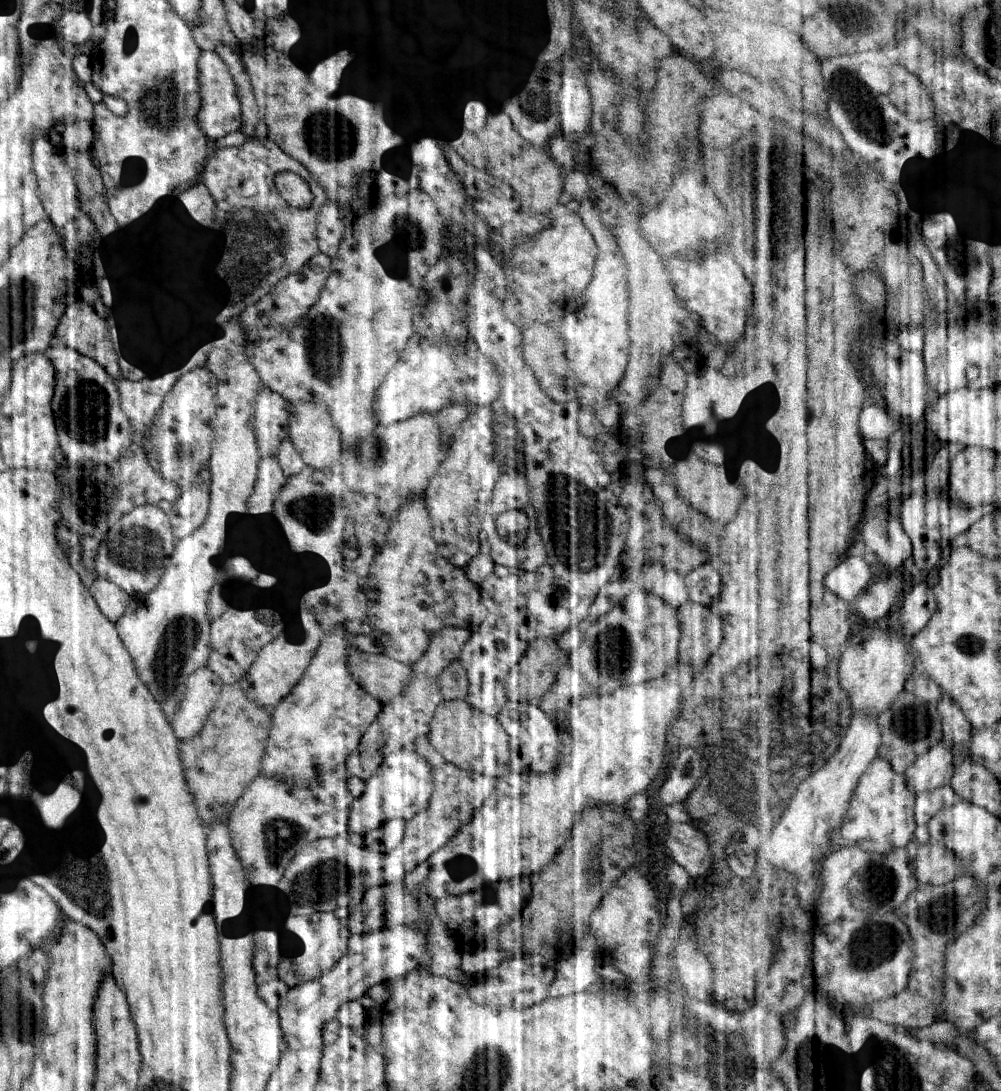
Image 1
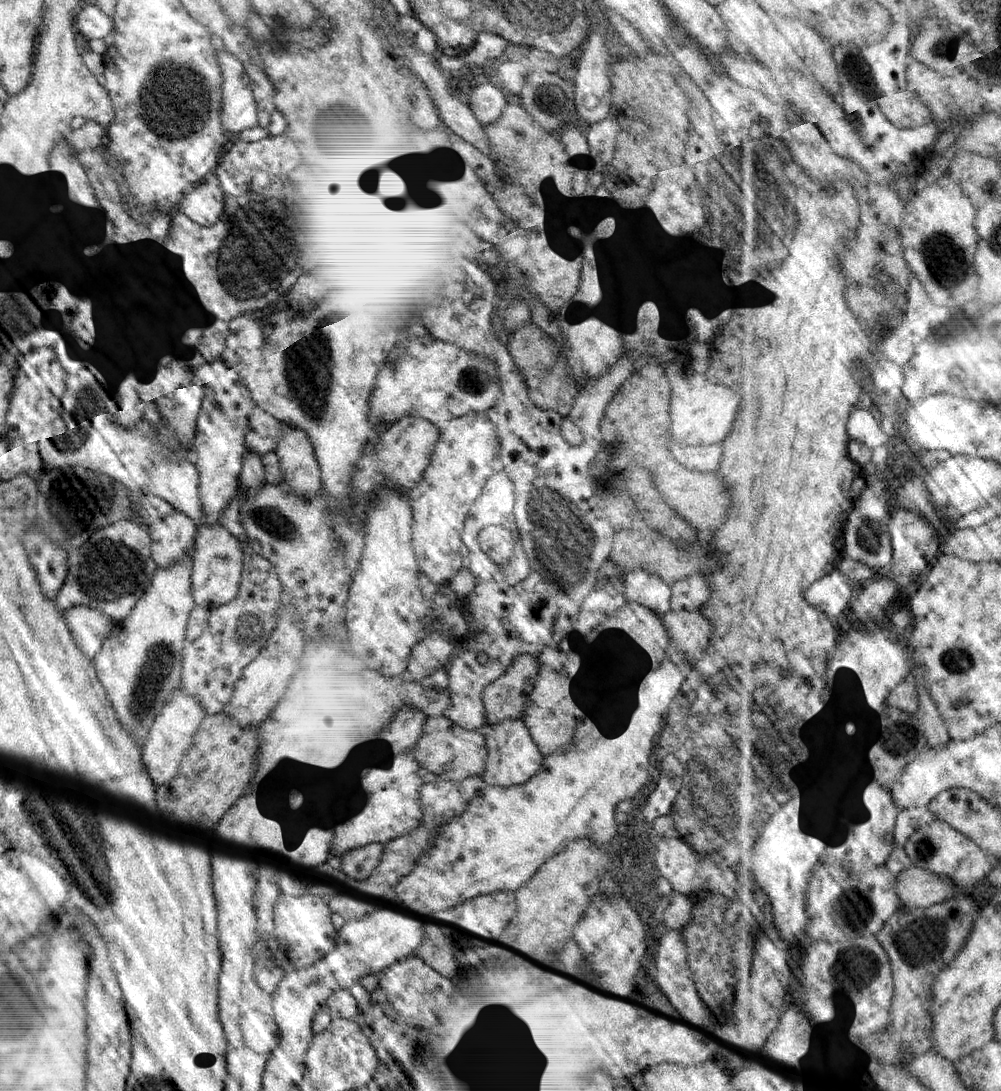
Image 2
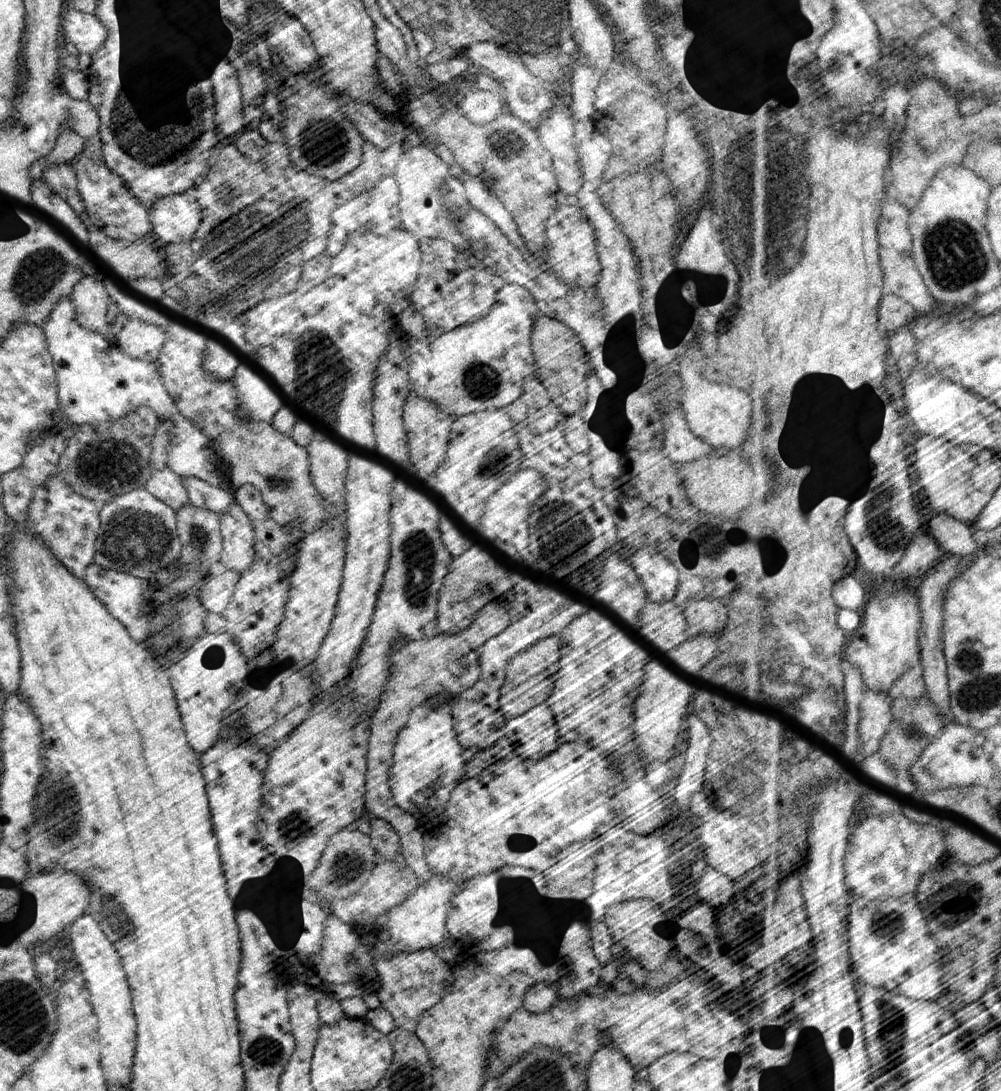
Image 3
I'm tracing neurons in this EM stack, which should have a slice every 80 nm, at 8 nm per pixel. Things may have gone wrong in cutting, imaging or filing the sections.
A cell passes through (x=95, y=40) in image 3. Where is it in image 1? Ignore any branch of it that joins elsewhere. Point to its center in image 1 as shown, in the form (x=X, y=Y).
(x=74, y=28)

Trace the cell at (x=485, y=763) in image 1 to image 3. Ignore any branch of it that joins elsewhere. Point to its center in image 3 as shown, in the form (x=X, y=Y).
(x=476, y=728)

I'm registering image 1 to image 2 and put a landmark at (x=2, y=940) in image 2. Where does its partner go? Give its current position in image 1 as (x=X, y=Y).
(x=9, y=953)

